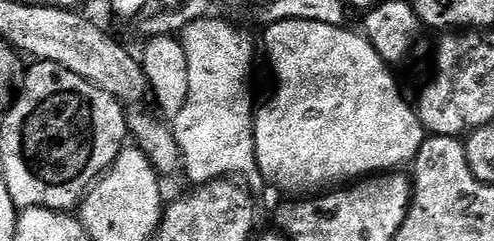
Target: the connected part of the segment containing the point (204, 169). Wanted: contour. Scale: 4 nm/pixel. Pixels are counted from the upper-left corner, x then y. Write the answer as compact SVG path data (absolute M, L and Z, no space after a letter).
M216 18L214 20L198 20L188 26L183 33L181 33L183 42L183 49L187 55L189 62L189 94L185 98L185 102L181 106L179 112L174 113L173 131L175 133L175 141L183 155L183 172L192 181L192 185L198 186L200 184L208 184L210 180L222 180L224 178L239 178L245 181L246 187L251 190L255 188L264 187L265 181L259 172L259 163L255 161L255 129L253 127L253 117L257 111L257 100L251 97L251 79L255 76L255 44L243 32L238 32L231 24L226 24L223 18Z

